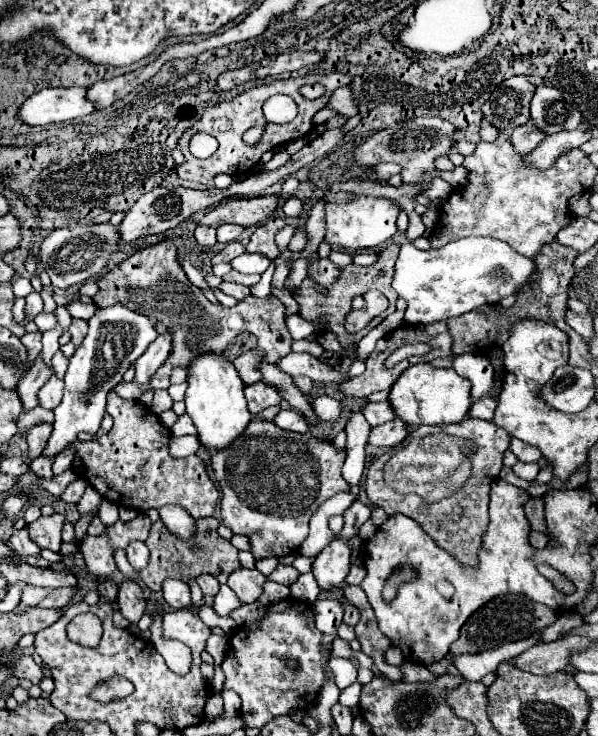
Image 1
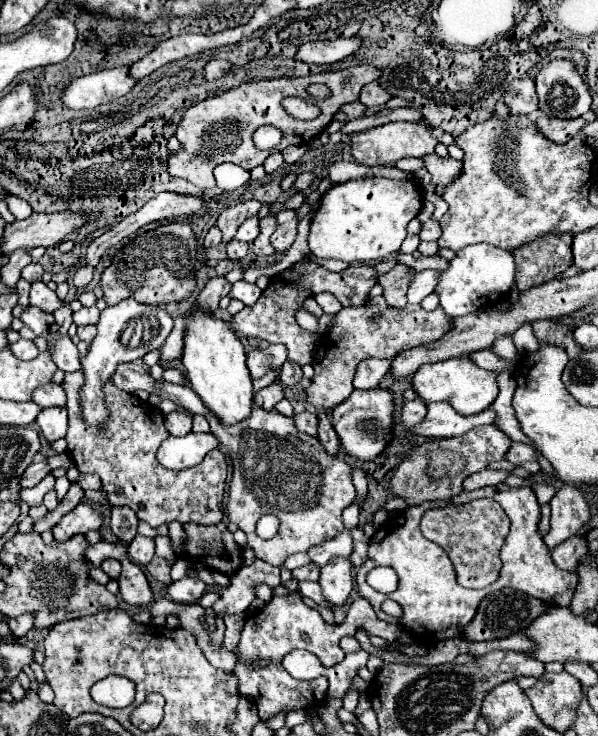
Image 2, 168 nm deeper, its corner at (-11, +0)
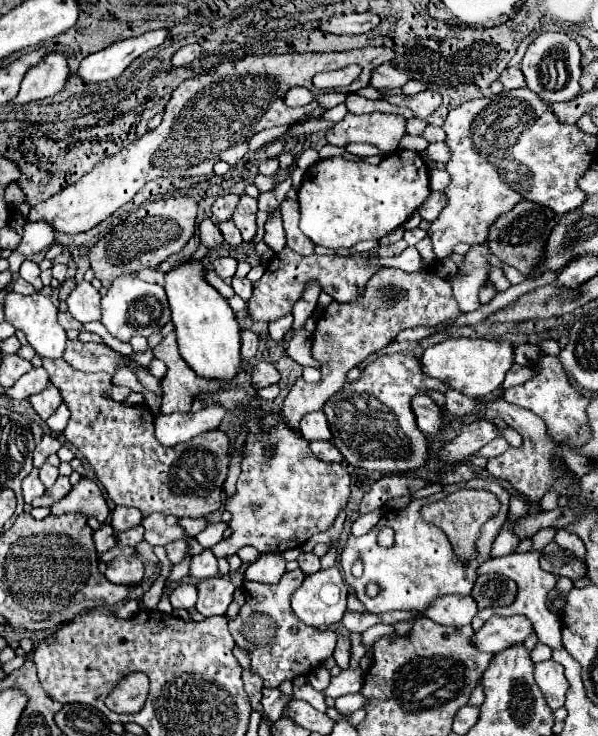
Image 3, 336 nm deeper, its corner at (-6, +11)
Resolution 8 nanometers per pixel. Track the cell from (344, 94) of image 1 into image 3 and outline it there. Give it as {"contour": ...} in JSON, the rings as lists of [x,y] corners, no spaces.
{"contour":[[[383,63],[373,71],[369,85],[375,87],[377,91],[391,91],[391,89],[403,87],[407,81],[409,77],[403,71],[397,71],[391,63]]]}

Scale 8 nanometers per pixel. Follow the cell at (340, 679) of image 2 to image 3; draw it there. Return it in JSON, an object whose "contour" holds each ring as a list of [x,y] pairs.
{"contour":[[[319,667],[315,673],[309,673],[309,683],[315,691],[323,691],[331,681],[331,671],[325,667]]]}

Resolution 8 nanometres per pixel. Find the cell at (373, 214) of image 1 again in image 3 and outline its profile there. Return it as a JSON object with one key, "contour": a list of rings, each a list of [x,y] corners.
{"contour":[[[393,151],[383,157],[379,165],[369,165],[363,161],[349,161],[345,157],[333,157],[317,161],[303,177],[299,189],[299,227],[315,243],[327,249],[351,249],[359,241],[379,241],[395,227],[403,225],[409,215],[423,205],[429,195],[429,169],[423,167],[423,159],[413,151]]]}

